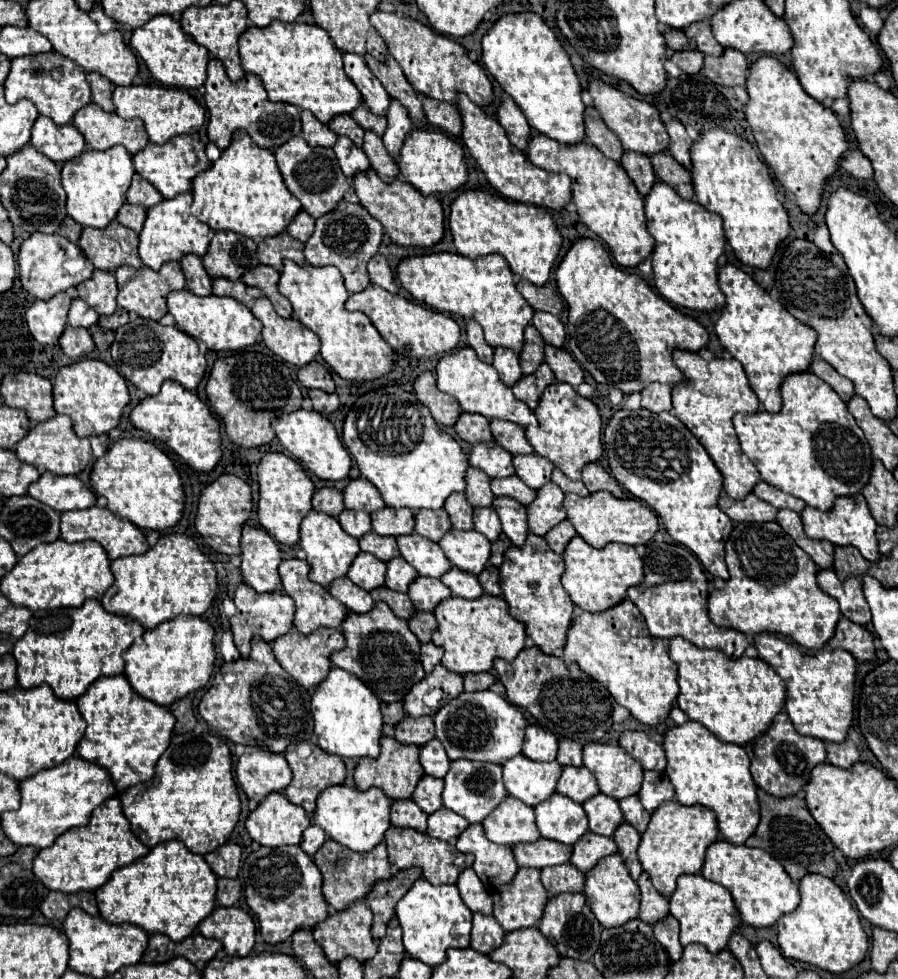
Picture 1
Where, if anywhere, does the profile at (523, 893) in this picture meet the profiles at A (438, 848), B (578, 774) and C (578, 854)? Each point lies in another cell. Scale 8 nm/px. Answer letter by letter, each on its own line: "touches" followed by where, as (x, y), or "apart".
A: apart
B: apart
C: apart

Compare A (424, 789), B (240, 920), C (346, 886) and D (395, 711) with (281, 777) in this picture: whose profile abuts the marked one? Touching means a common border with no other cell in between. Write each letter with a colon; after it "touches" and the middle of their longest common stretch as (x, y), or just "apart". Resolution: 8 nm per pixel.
A: apart
B: apart
C: apart
D: apart

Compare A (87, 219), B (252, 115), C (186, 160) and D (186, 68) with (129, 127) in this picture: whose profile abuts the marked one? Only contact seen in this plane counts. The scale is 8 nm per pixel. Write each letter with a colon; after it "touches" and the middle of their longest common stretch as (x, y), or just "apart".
A: touches (111, 147)
B: apart
C: touches (140, 149)
D: apart

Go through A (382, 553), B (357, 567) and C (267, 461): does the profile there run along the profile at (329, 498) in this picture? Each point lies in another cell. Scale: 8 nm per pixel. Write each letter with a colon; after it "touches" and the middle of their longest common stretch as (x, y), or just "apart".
A: apart
B: apart
C: touches (311, 498)

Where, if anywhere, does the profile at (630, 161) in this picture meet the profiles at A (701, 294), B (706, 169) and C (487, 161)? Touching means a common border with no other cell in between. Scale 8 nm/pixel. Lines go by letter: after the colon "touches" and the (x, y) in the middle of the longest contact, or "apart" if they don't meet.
A: touches (650, 189)
B: apart
C: apart

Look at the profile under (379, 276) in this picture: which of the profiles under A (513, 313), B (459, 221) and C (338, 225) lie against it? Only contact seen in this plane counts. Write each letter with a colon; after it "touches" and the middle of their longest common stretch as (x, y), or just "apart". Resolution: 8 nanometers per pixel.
A: touches (396, 280)
B: apart
C: touches (366, 268)

